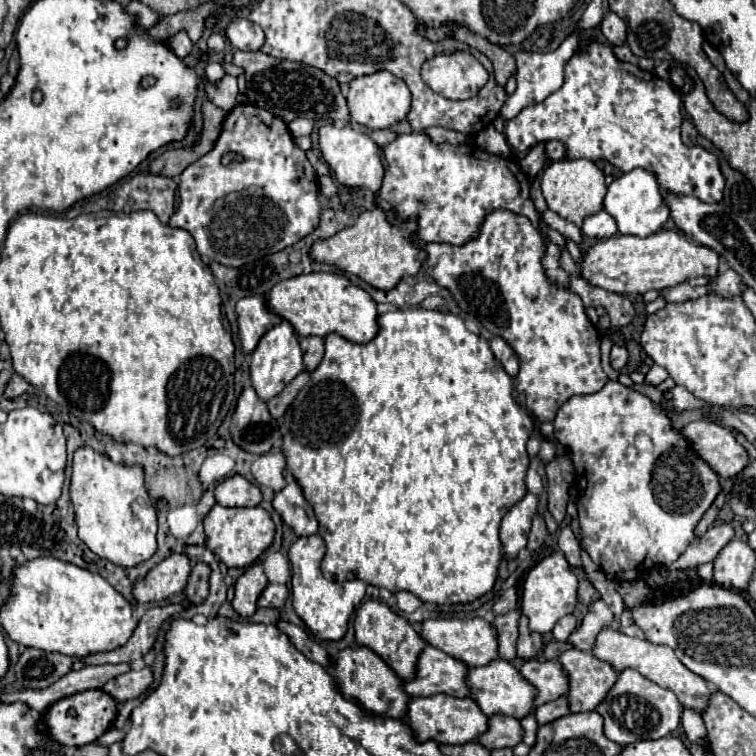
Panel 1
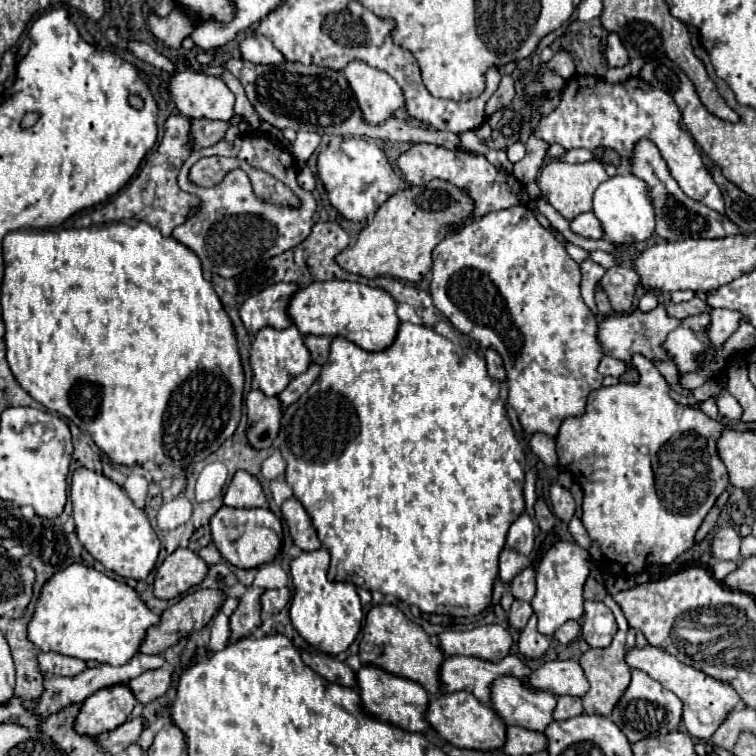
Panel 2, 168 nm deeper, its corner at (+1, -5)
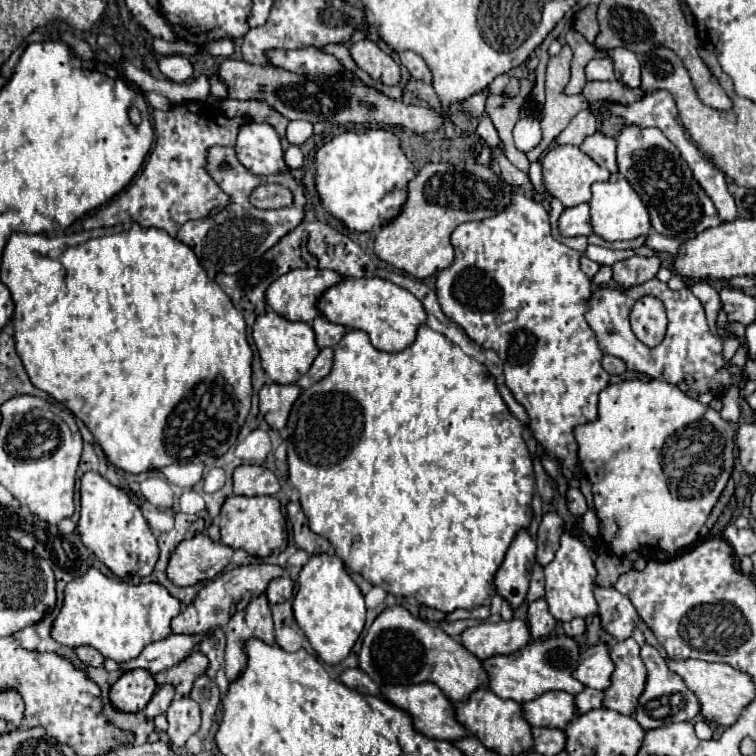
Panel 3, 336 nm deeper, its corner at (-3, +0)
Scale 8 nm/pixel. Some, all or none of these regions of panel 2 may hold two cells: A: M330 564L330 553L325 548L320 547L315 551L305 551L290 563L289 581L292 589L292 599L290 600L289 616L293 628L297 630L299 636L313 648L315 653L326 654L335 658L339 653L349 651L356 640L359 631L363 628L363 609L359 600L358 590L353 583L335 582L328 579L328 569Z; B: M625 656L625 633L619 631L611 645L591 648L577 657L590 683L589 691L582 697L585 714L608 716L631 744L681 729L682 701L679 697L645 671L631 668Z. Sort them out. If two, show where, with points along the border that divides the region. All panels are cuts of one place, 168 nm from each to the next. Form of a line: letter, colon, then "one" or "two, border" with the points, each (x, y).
A: one
B: two, border (633, 669), (630, 682), (608, 716)

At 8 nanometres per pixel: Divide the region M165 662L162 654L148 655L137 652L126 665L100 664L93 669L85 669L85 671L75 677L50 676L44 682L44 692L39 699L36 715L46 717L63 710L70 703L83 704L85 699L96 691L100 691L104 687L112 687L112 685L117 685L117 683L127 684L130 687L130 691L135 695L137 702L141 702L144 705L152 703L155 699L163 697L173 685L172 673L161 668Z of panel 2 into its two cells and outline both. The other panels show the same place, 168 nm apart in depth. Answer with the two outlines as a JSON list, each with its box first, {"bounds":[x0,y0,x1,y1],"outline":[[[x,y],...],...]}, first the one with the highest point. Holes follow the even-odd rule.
[{"bounds":[36,652,165,717],"outline":[[[137,652],[126,665],[115,666],[100,664],[93,669],[85,669],[85,671],[75,677],[50,676],[44,682],[44,692],[39,699],[36,715],[46,717],[52,713],[63,710],[70,705],[70,703],[83,704],[85,699],[93,695],[96,691],[100,691],[100,689],[104,689],[104,687],[112,687],[112,685],[117,685],[117,683],[126,684],[130,679],[135,679],[135,677],[142,675],[145,671],[160,669],[165,662],[165,658],[162,654],[148,655],[146,653]]]},{"bounds":[128,669,173,705],"outline":[[[154,669],[145,671],[142,675],[130,679],[128,687],[135,695],[137,702],[144,705],[154,702],[155,699],[163,697],[173,685],[172,673],[165,669]]]}]

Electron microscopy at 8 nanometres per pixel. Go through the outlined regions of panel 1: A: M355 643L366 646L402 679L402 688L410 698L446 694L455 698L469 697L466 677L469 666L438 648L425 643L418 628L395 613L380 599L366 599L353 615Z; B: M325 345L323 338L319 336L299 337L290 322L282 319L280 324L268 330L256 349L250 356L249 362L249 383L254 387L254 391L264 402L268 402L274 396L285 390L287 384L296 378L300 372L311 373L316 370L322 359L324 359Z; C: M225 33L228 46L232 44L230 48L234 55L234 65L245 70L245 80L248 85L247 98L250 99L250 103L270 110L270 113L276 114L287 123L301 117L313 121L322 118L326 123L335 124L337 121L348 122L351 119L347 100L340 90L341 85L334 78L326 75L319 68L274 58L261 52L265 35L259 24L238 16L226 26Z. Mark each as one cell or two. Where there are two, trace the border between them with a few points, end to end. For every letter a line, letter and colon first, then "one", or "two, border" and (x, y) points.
A: two, border (425, 643), (417, 657), (413, 675), (409, 679), (402, 681)
B: two, border (299, 337), (298, 343), (302, 351), (304, 370)
C: two, border (232, 50), (235, 48), (259, 50)

